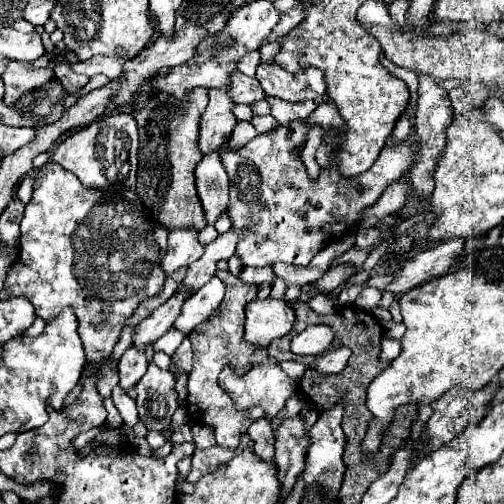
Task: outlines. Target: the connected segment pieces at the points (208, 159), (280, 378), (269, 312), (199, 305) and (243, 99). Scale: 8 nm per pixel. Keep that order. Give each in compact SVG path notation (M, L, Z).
M217 151L203 155L195 169L197 195L201 197L207 223L213 225L215 219L227 209L229 201L229 179Z
M267 357L261 365L255 365L245 375L237 375L231 365L225 365L223 371L221 371L219 381L221 381L221 387L233 397L233 401L235 401L235 405L239 409L247 409L247 407L253 407L253 405L261 405L265 409L265 417L267 419L275 417L285 407L285 401L297 389L297 381L291 379L273 357Z
M253 299L245 305L245 341L255 347L267 347L275 337L293 329L295 311L287 299Z
M213 275L213 279L207 285L203 285L195 295L191 295L185 301L181 317L177 317L175 321L175 327L185 333L191 333L199 323L211 317L211 313L221 305L223 297L225 297L225 283L217 275Z
M239 71L233 73L229 95L233 97L235 103L249 103L249 105L265 99L265 91L261 89L259 81L255 77L247 77Z

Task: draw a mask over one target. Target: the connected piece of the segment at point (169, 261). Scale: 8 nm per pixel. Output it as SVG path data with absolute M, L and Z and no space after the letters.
M173 229L169 233L169 247L167 247L167 255L161 259L161 269L165 269L165 275L171 275L173 271L177 271L183 265L191 265L193 261L197 261L203 251L205 245L199 243L197 239L197 229Z

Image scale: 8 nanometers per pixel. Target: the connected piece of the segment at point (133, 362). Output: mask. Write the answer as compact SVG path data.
M131 345L123 353L123 357L119 359L119 365L117 367L119 367L119 377L121 377L119 385L123 389L129 389L129 387L133 387L145 375L145 369L147 369L147 353L141 351L141 349L137 349L135 345Z

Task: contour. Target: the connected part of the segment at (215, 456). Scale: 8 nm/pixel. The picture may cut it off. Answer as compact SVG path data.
M211 447L211 449L195 449L191 455L191 471L187 475L187 481L197 483L203 475L213 473L219 465L225 465L225 461L231 461L235 457L235 449L227 447Z

